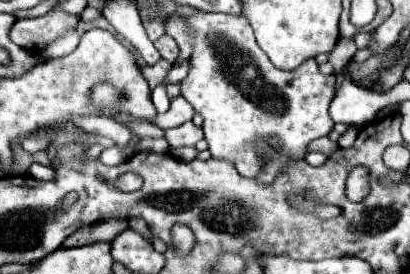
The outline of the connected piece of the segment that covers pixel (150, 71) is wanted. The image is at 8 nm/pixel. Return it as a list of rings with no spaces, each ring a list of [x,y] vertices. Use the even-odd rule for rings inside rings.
[[[160,59],[153,66],[139,66],[143,76],[148,81],[151,93],[154,88],[165,80],[168,73],[168,62]]]

